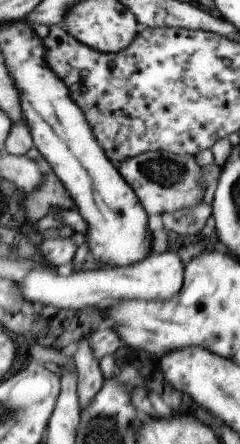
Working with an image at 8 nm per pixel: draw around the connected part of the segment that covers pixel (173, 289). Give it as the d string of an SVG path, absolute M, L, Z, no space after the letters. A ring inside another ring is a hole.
M168 249L161 254L152 253L142 262L133 264L130 268L102 268L102 270L88 270L88 272L80 272L80 274L72 274L72 276L64 276L67 271L60 271L56 268L47 266L44 269L30 271L27 276L19 284L24 293L25 299L34 302L41 302L42 305L53 305L60 310L82 310L82 308L90 308L90 306L98 306L102 300L122 300L122 299L142 299L145 301L161 301L168 300L175 295L183 283L183 266L178 259L176 252Z

